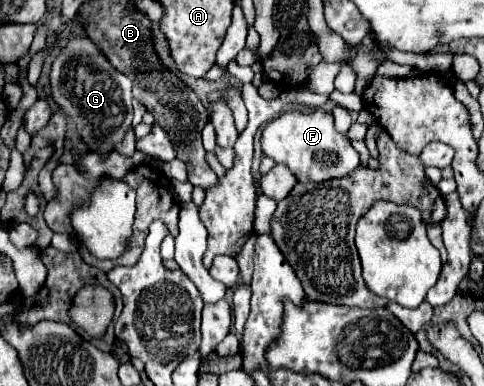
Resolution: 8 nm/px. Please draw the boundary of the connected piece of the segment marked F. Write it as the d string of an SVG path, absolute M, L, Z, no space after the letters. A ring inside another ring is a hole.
M289 110L271 120L261 134L263 154L279 164L285 164L299 182L325 182L331 178L345 178L359 166L359 152L351 146L349 138L333 128L331 112L315 110Z

